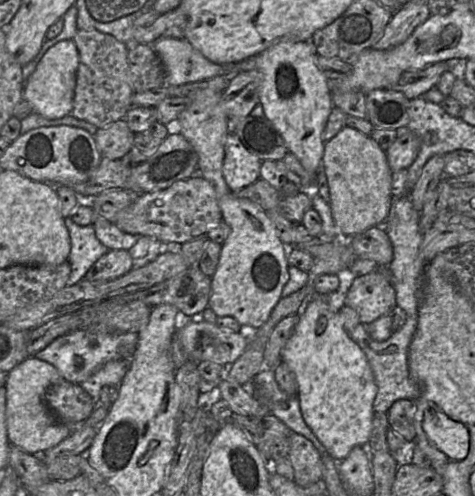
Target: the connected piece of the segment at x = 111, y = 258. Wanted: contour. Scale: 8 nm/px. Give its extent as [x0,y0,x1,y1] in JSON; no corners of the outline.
[87,250,133,281]

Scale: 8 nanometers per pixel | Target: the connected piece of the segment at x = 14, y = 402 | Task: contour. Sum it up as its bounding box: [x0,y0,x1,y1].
[6,356,74,456]

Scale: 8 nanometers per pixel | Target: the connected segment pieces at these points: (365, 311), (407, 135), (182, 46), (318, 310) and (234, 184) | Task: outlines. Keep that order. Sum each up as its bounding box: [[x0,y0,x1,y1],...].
[[345,266,397,325],[385,127,420,172],[152,37,233,86],[281,299,378,462],[222,133,261,191]]

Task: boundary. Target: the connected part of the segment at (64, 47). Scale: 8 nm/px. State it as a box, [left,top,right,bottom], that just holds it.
[23,40,79,120]

